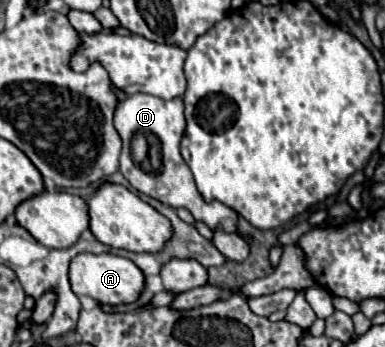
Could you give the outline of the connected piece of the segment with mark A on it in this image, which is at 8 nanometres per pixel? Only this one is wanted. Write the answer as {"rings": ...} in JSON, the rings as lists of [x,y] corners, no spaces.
{"rings":[[[79,254],[69,268],[71,288],[77,296],[91,296],[93,300],[109,306],[131,304],[139,300],[145,290],[145,274],[127,258],[115,254]]]}

